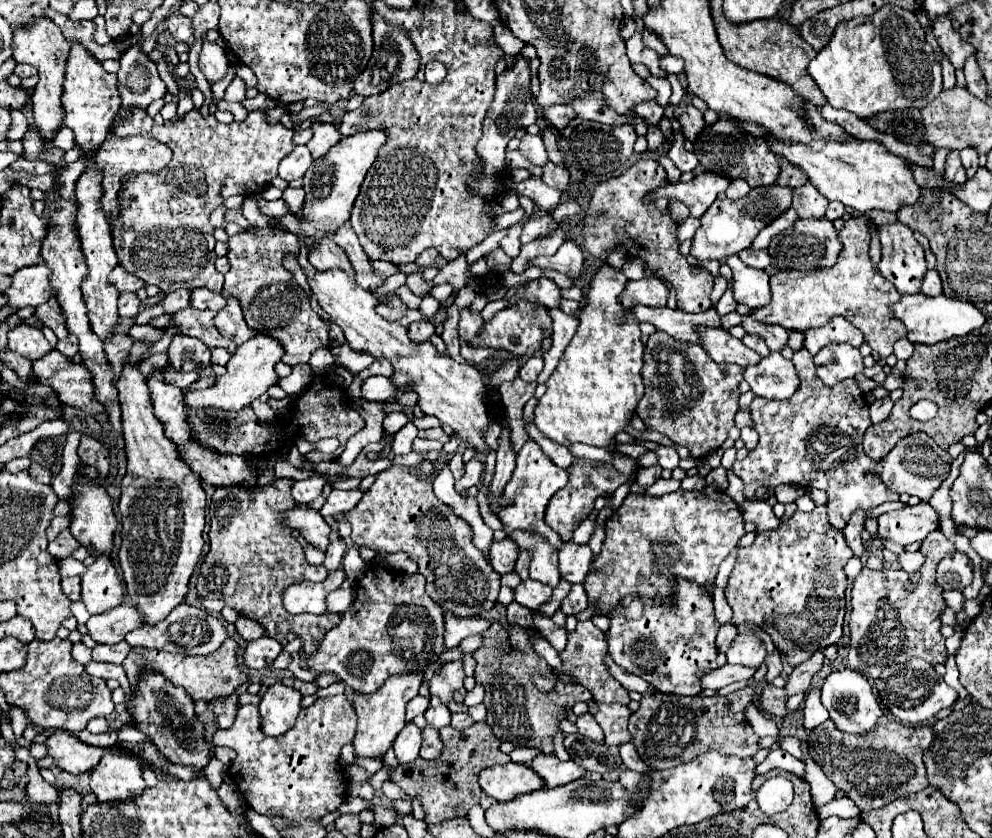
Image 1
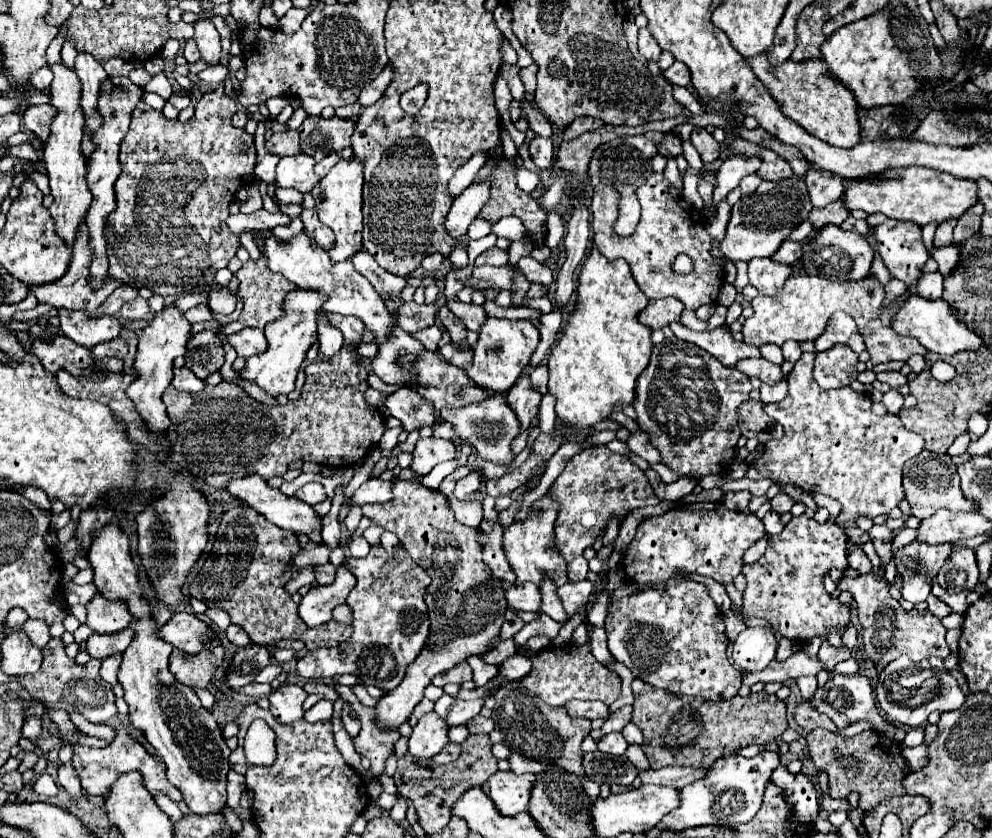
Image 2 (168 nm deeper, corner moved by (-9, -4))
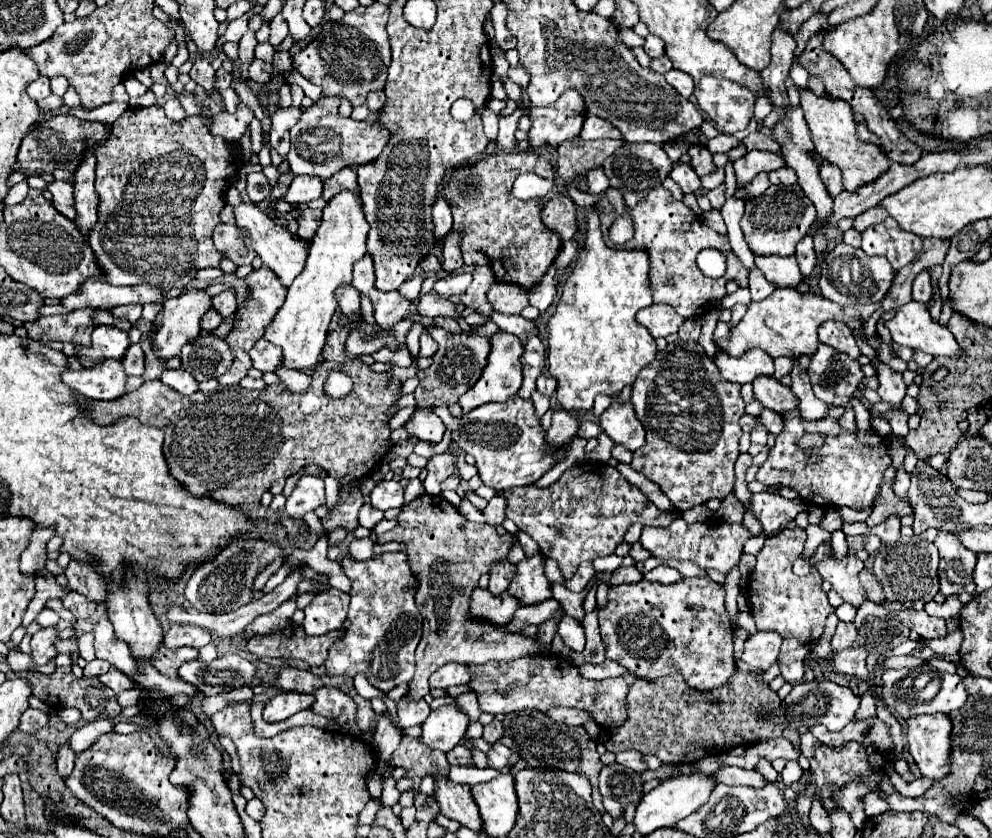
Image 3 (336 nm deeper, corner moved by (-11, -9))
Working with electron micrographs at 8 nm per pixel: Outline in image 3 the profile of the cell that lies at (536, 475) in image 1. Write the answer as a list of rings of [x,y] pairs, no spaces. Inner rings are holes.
[[[534,555],[532,559],[524,559],[516,565],[518,575],[510,583],[508,593],[512,593],[512,597],[516,597],[520,605],[536,605],[538,601],[546,601],[552,597],[550,581],[544,575],[542,561],[542,555]]]

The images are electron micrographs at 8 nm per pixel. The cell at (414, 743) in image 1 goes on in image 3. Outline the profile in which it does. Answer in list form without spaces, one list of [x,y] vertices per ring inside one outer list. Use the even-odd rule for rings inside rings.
[[[456,703],[444,705],[432,711],[422,723],[422,741],[432,749],[448,753],[464,739],[468,725],[468,715]]]

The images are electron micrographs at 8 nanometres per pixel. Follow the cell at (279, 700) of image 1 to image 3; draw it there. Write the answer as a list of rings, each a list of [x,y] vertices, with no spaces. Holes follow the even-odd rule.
[[[278,693],[276,697],[272,697],[266,703],[264,721],[268,721],[268,723],[284,721],[284,719],[292,717],[298,711],[310,709],[312,701],[314,701],[314,697],[312,695],[304,695],[304,693]]]

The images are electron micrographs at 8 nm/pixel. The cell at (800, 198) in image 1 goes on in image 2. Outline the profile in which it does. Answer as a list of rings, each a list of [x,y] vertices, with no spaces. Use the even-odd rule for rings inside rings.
[[[810,168],[804,176],[804,182],[806,182],[814,208],[824,208],[824,206],[836,202],[844,192],[842,180],[838,176],[832,176],[832,172],[828,172],[828,170]]]

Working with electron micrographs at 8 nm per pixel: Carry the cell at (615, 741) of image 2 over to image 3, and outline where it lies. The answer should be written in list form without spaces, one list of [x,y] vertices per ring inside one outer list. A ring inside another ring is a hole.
[[[630,749],[630,751],[622,751],[622,753],[616,753],[616,761],[618,761],[620,765],[632,769],[634,773],[644,773],[644,771],[648,771],[648,765],[644,763],[642,753],[632,751],[632,749]]]

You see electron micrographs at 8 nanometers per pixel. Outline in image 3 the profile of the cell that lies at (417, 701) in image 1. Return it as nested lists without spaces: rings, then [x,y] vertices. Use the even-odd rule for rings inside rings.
[[[402,697],[396,701],[396,713],[398,713],[398,723],[402,729],[422,725],[422,721],[430,715],[430,707],[424,699],[412,701],[408,697]]]

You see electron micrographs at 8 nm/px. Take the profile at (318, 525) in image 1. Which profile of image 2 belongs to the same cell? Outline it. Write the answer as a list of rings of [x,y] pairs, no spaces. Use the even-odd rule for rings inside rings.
[[[244,476],[244,478],[238,478],[238,480],[230,480],[226,490],[228,490],[230,496],[246,502],[250,508],[254,508],[256,512],[266,516],[266,520],[270,520],[278,528],[290,530],[294,534],[310,534],[314,530],[316,532],[322,530],[322,518],[314,512],[314,508],[310,504],[302,504],[302,500],[298,500],[298,498],[288,498],[278,488],[268,486],[268,482],[262,480],[262,476]]]

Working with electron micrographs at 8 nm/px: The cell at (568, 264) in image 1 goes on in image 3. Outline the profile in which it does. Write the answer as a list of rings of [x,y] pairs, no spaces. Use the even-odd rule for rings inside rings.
[[[458,273],[458,275],[448,275],[440,281],[434,283],[434,291],[444,295],[444,297],[454,297],[454,295],[462,295],[466,291],[466,287],[470,285],[472,275],[470,273]]]

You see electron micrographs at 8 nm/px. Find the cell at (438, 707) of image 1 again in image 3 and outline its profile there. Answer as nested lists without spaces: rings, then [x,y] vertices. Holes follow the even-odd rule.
[[[560,655],[520,657],[514,661],[488,661],[484,665],[468,665],[468,667],[482,667],[482,673],[474,673],[468,685],[478,695],[480,709],[484,713],[506,715],[508,707],[510,711],[538,709],[542,713],[550,711],[552,707],[576,707],[588,711],[592,715],[592,721],[608,731],[616,731],[616,727],[628,719],[626,695],[630,685],[634,683],[632,675],[588,681],[580,677],[578,669]]]

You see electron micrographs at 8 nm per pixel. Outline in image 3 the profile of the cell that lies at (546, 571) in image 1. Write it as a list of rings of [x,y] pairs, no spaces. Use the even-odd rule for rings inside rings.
[[[564,615],[564,619],[562,619],[560,625],[558,625],[558,635],[560,635],[560,637],[564,639],[564,643],[566,643],[572,651],[576,651],[576,653],[580,653],[580,651],[584,649],[584,645],[586,645],[584,629],[582,629],[580,621],[576,621],[574,617],[566,617],[566,615]]]

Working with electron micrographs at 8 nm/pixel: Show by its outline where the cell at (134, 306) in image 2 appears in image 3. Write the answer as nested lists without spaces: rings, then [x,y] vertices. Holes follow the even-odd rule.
[[[122,305],[122,307],[112,309],[112,315],[118,317],[118,319],[126,319],[126,321],[130,321],[132,325],[136,325],[136,321],[138,321],[140,315],[142,315],[142,307],[140,307],[140,305]]]

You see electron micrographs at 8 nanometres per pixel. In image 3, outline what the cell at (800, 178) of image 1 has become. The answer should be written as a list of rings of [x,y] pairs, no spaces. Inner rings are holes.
[[[756,131],[756,133],[748,135],[748,137],[744,137],[742,143],[744,143],[744,147],[746,147],[748,151],[752,151],[752,149],[764,149],[764,151],[780,153],[778,143],[776,143],[774,139],[770,139],[770,135],[764,133],[764,131]]]

